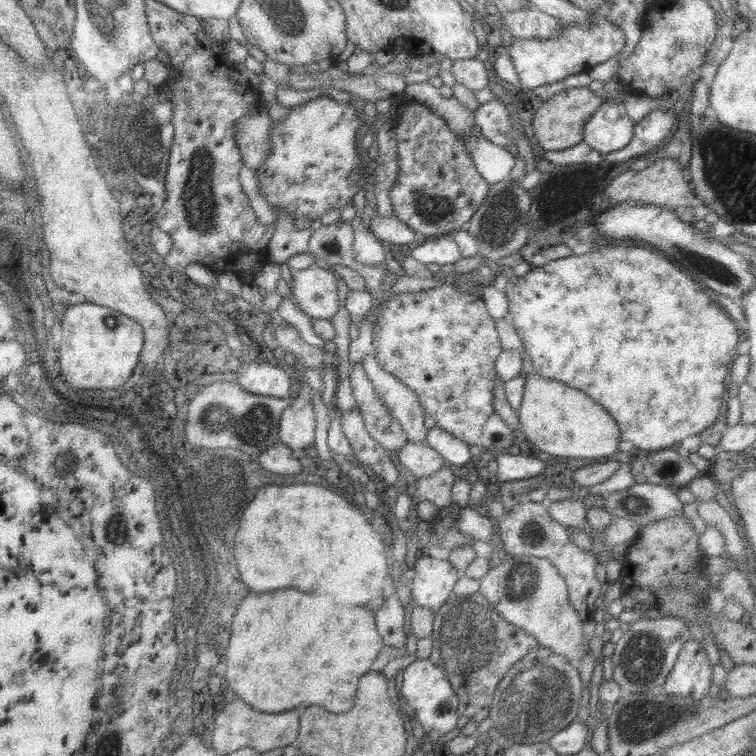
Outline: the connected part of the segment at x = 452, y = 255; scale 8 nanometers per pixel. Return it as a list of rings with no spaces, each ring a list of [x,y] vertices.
[[[442,235],[430,242],[420,244],[411,251],[411,257],[422,264],[454,264],[460,257],[460,251],[456,241],[449,235]]]

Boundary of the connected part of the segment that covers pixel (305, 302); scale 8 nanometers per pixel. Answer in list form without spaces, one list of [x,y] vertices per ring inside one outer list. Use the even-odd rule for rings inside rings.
[[[315,264],[295,270],[292,275],[292,294],[298,308],[311,319],[331,321],[340,306],[339,278]]]

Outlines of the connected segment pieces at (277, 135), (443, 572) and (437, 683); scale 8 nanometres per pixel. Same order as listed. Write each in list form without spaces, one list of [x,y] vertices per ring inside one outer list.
[[[320,96],[290,108],[284,121],[272,126],[269,135],[271,150],[267,152],[261,170],[256,172],[260,194],[273,209],[282,208],[294,219],[310,218],[314,221],[330,210],[344,208],[354,195],[363,190],[360,184],[356,185],[352,182],[350,174],[354,170],[363,170],[365,167],[360,150],[356,146],[358,130],[364,124],[360,118],[359,104],[355,101],[338,103],[330,96]]]
[[[426,552],[418,556],[415,575],[410,579],[411,605],[436,610],[448,601],[460,577],[457,568],[447,560],[435,559]]]
[[[416,659],[402,674],[402,688],[400,688],[401,703],[408,703],[416,712],[416,719],[424,728],[428,737],[428,747],[439,741],[441,736],[454,730],[458,722],[459,698],[443,671],[428,659]]]

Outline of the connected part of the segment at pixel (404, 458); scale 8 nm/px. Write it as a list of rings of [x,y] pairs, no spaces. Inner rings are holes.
[[[406,441],[398,451],[398,464],[412,481],[434,474],[446,466],[442,456],[427,442]]]

